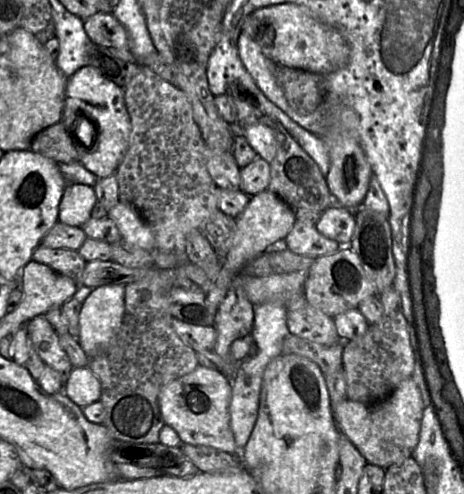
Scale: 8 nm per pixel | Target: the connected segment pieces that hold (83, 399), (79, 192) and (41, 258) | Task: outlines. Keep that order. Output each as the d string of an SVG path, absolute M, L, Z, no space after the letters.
M88 366L74 368L65 384L64 393L83 408L100 400L101 383Z
M67 184L59 204L58 221L82 228L91 217L96 202L93 188L82 184Z
M39 245L33 255L32 260L47 265L54 271L78 281L86 261L75 250L54 249Z

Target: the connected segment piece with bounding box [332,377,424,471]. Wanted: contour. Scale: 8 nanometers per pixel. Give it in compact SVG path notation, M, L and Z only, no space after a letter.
M412 377L401 382L385 400L376 405L368 406L345 399L332 407L342 437L352 443L367 463L385 471L412 456L419 439L423 410L421 394Z

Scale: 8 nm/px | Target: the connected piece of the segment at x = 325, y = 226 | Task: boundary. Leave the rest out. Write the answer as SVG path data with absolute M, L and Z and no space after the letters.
M333 204L323 211L316 229L323 236L338 242L341 246L347 246L352 239L355 223L353 210Z

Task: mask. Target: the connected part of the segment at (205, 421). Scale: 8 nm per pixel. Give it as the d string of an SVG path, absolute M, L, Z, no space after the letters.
M199 365L193 372L167 384L160 392L159 405L165 425L172 427L182 443L205 446L242 456L230 426L232 385L222 373Z

